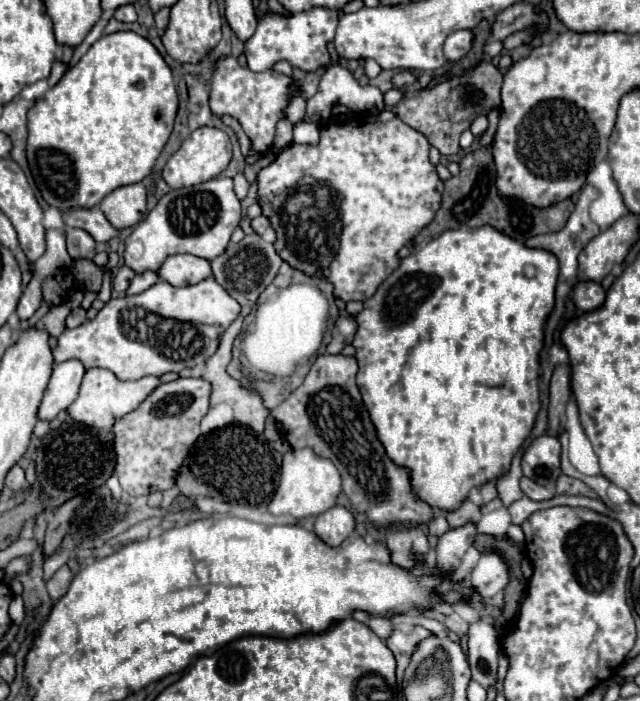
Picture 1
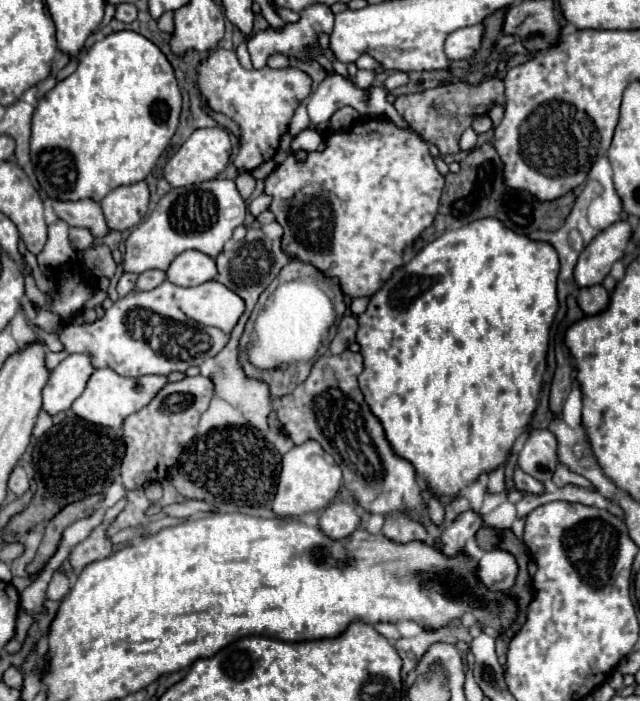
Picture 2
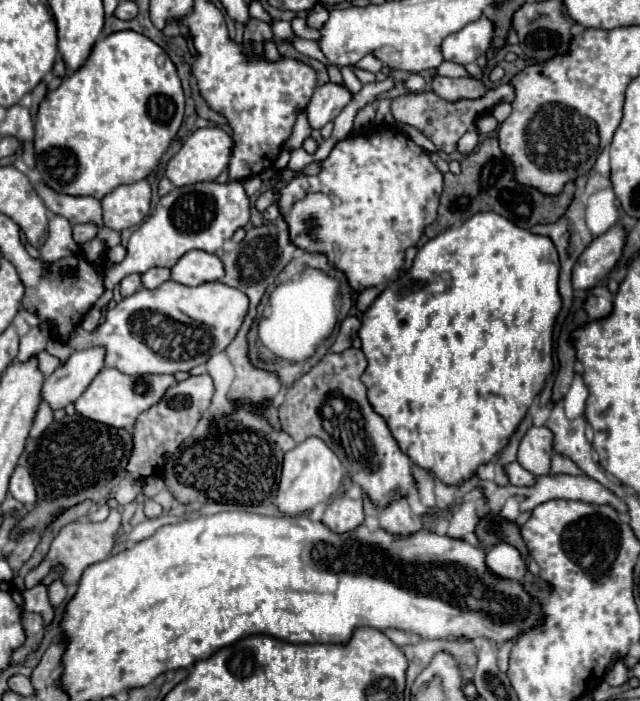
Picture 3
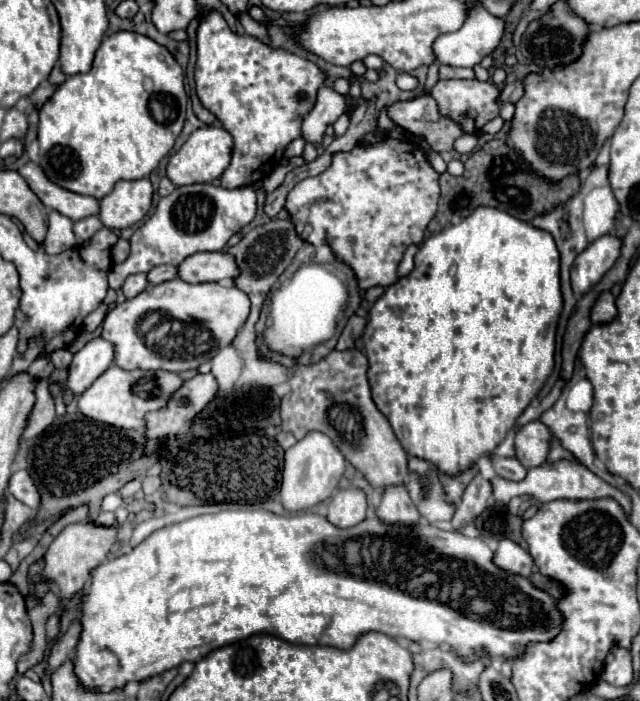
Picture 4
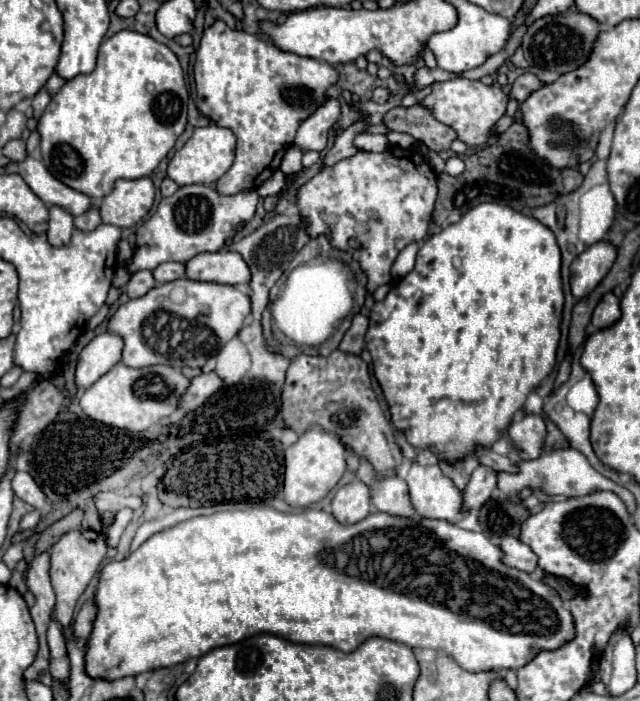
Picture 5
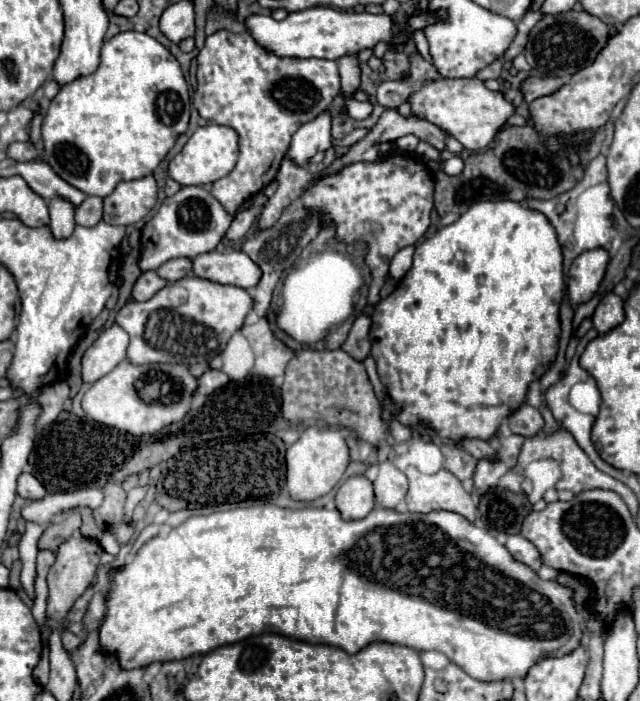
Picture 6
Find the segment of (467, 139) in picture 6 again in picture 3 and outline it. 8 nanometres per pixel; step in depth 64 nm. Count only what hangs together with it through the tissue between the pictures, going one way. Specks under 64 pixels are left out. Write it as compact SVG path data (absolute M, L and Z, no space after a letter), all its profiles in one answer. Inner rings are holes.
M436 76L432 80L432 90L444 100L460 100L460 98L478 98L486 92L482 82L474 78L446 78Z

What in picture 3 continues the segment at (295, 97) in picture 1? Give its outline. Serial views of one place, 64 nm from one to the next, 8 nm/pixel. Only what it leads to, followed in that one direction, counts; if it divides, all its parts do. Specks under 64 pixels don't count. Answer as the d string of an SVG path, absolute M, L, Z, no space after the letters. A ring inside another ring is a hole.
M300 112L298 118L296 118L296 124L292 128L292 136L288 138L286 142L286 148L288 150L294 150L294 148L301 148L304 140L311 135L311 128L306 118L306 112Z

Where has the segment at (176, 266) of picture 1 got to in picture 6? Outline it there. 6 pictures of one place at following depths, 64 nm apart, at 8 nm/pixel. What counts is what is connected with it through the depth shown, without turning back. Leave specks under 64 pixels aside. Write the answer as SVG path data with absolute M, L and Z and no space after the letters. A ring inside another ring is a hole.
M214 250L192 260L192 272L198 278L218 284L252 288L260 280L260 268L242 250Z

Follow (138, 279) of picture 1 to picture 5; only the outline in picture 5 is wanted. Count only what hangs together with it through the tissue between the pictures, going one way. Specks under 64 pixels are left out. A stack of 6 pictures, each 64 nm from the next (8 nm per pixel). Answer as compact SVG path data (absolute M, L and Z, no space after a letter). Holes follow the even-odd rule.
M164 262L158 268L154 268L154 280L156 282L172 282L178 278L184 278L184 264L180 262Z

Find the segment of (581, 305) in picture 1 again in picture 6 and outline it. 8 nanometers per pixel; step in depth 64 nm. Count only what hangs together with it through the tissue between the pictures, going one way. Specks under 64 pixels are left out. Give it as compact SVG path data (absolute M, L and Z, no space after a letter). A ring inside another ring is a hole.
M606 294L600 304L596 306L596 312L592 316L592 324L600 334L606 334L614 326L618 326L624 320L624 308L622 298L616 294Z

